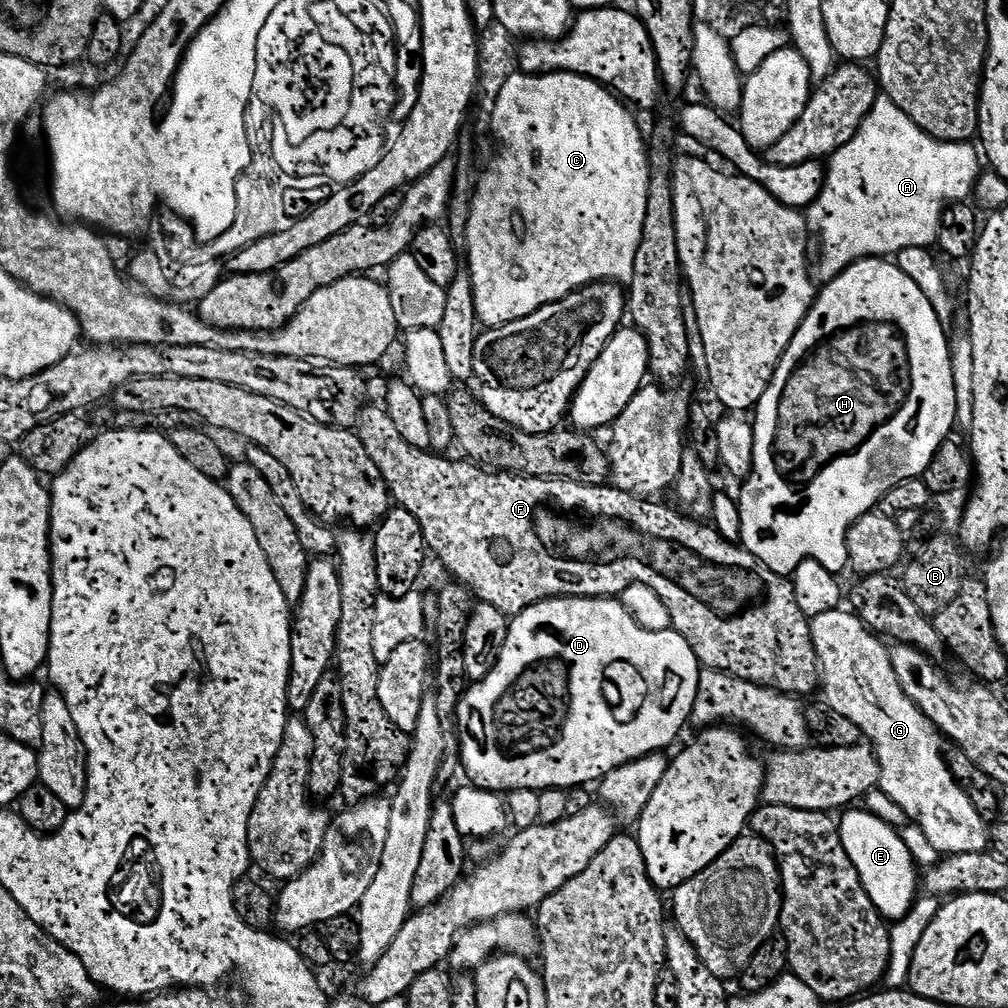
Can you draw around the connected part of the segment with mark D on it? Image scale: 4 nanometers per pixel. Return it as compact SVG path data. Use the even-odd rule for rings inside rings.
M558 596L549 598L531 604L526 610L522 610L518 615L511 617L508 625L508 637L506 638L506 646L502 646L502 654L498 654L498 662L494 666L494 670L490 670L490 674L486 674L486 678L479 682L473 683L467 689L467 692L461 698L460 704L457 706L455 714L455 729L460 738L460 763L462 765L462 772L469 776L467 778L473 785L482 788L486 791L495 792L499 794L507 794L518 790L519 788L535 788L543 790L545 788L579 788L581 786L591 785L593 782L599 782L606 774L610 774L610 770L614 770L618 766L622 766L631 760L645 756L650 752L664 752L676 740L676 735L684 728L684 723L687 725L692 718L692 707L694 706L694 698L698 694L698 682L700 681L700 674L702 665L700 659L694 654L694 650L690 650L690 642L686 642L686 638L682 638L682 634L673 632L671 628L666 630L646 630L639 624L637 620L628 613L628 608L623 602L616 598L593 598L591 596Z

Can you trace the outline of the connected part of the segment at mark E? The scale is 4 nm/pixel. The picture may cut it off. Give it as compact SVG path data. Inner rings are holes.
M860 806L841 816L844 817L839 817L838 823L842 846L846 846L846 854L850 854L850 862L858 870L866 894L870 894L870 902L874 902L885 921L901 920L918 899L918 865L901 833Z

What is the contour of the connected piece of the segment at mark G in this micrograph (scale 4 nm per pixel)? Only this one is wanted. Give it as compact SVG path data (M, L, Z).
M851 610L818 614L811 617L810 623L818 676L821 681L824 679L823 699L834 706L834 710L839 710L843 716L850 718L850 722L858 726L861 737L874 749L880 764L879 791L886 793L906 812L909 821L921 828L934 849L941 854L953 856L985 851L990 844L989 825L984 825L985 817L974 808L974 803L970 802L962 786L947 768L940 729L929 722L926 714L922 714L920 707L906 694L906 690L902 690L902 682L898 682L898 674L894 674L885 641L868 625L863 624L860 617Z

